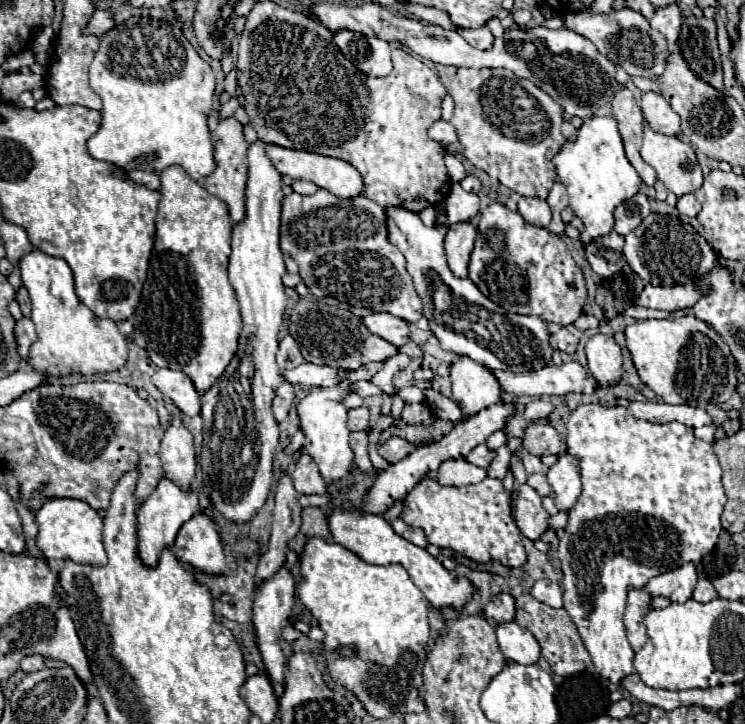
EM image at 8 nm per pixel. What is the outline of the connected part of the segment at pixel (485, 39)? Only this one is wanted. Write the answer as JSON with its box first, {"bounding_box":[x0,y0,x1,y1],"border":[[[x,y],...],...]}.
{"bounding_box":[458,25,494,49],"border":[[[486,25],[476,27],[476,29],[462,29],[460,27],[458,33],[476,49],[490,49],[492,41],[494,41],[494,35],[490,33],[490,29]]]}

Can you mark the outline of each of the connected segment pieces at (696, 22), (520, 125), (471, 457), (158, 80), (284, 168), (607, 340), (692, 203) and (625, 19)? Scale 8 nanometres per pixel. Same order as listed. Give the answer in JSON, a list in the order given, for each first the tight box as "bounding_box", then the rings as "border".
[{"bounding_box":[678,17,724,91],"border":[[[688,17],[682,23],[682,33],[678,37],[678,51],[696,77],[706,81],[714,89],[724,91],[714,19]]]},{"bounding_box":[450,69,564,199],"border":[[[458,69],[450,83],[450,95],[454,99],[454,115],[450,123],[458,131],[462,155],[488,175],[492,175],[494,169],[498,181],[518,195],[546,199],[554,185],[552,157],[564,143],[564,135],[560,131],[562,107],[540,87],[506,69]]]},{"bounding_box":[466,445,494,465],"border":[[[478,445],[478,447],[474,447],[468,455],[466,455],[466,461],[468,463],[472,463],[472,465],[480,465],[480,461],[492,461],[494,459],[494,453],[492,451],[488,451],[486,449],[486,445]]]},{"bounding_box":[88,15,214,181],"border":[[[136,15],[136,17],[130,17],[126,19],[124,23],[118,23],[114,29],[110,29],[102,39],[100,39],[100,49],[90,65],[90,87],[102,97],[102,123],[100,123],[100,129],[98,133],[88,141],[88,153],[94,157],[94,159],[100,159],[100,161],[108,161],[108,163],[114,163],[126,171],[134,171],[134,169],[142,169],[142,171],[154,171],[154,173],[162,173],[166,167],[170,165],[180,165],[184,167],[184,171],[200,181],[204,179],[206,175],[210,175],[214,171],[214,145],[212,145],[212,139],[210,139],[210,131],[208,131],[208,113],[212,109],[212,99],[214,99],[214,71],[212,67],[196,53],[196,49],[190,45],[190,41],[184,37],[182,29],[180,27],[174,27],[170,25],[168,21],[162,21],[162,19],[152,19],[148,15]]]},{"bounding_box":[266,145,364,199],"border":[[[266,145],[266,153],[270,155],[270,161],[282,175],[288,175],[292,179],[312,181],[318,187],[328,189],[336,197],[344,197],[344,199],[358,197],[364,191],[364,179],[358,173],[358,169],[342,159],[332,159],[332,157],[324,157],[324,155],[310,153],[310,151],[296,151],[296,149],[284,149],[284,147],[274,147],[274,145]]]},{"bounding_box":[586,333,622,385],"border":[[[598,333],[588,339],[586,343],[586,357],[588,369],[598,379],[598,383],[614,385],[620,381],[622,369],[622,351],[612,335]]]},{"bounding_box":[678,193,700,217],"border":[[[686,193],[686,195],[682,195],[680,199],[678,199],[678,211],[682,213],[682,215],[688,215],[688,217],[696,217],[698,215],[698,211],[700,211],[700,203],[698,203],[698,199],[694,197],[694,193]]]},{"bounding_box":[564,9,670,79],"border":[[[620,9],[620,11],[612,11],[608,15],[594,15],[590,11],[580,11],[580,13],[564,15],[564,23],[568,29],[590,39],[602,55],[606,55],[610,61],[618,63],[632,77],[638,75],[638,77],[646,77],[646,79],[656,79],[664,73],[664,69],[668,65],[670,51],[668,51],[666,37],[660,31],[652,29],[650,23],[646,21],[646,17],[638,11]]]}]

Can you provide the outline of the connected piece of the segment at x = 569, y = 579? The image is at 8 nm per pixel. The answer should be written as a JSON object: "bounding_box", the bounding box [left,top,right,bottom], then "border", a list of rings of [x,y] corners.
{"bounding_box":[558,405,726,683],"border":[[[580,405],[576,407],[566,423],[568,429],[568,437],[566,437],[566,445],[568,445],[568,453],[576,455],[580,459],[580,475],[582,475],[582,493],[576,499],[574,507],[568,511],[570,521],[568,527],[564,529],[564,533],[560,535],[560,543],[558,543],[558,557],[562,563],[562,573],[564,573],[564,609],[568,611],[568,615],[572,617],[572,621],[578,627],[578,633],[594,661],[594,667],[598,671],[598,675],[610,679],[612,683],[620,683],[622,677],[634,673],[632,661],[634,661],[634,651],[626,639],[626,627],[622,623],[624,619],[624,609],[626,609],[626,595],[628,591],[636,589],[636,587],[644,587],[646,581],[650,577],[656,577],[660,573],[672,571],[682,567],[684,563],[698,563],[706,553],[710,553],[718,541],[718,533],[720,533],[720,513],[722,507],[726,503],[726,495],[722,489],[722,469],[718,465],[716,453],[714,453],[714,445],[700,441],[694,437],[692,429],[682,425],[682,423],[664,423],[664,425],[656,425],[656,423],[644,423],[640,419],[634,419],[624,407],[612,407],[606,409],[602,405]]]}

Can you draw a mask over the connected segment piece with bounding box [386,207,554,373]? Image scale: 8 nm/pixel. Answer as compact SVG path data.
M388 207L386 213L390 241L406 255L408 273L412 275L414 287L424 305L424 317L426 301L432 301L430 331L438 337L442 349L456 355L468 355L490 371L528 373L544 369L550 363L554 349L550 345L550 333L542 317L502 311L502 307L484 297L470 279L460 279L450 271L444 253L446 227L430 229L420 221L418 213L406 211L402 207Z

